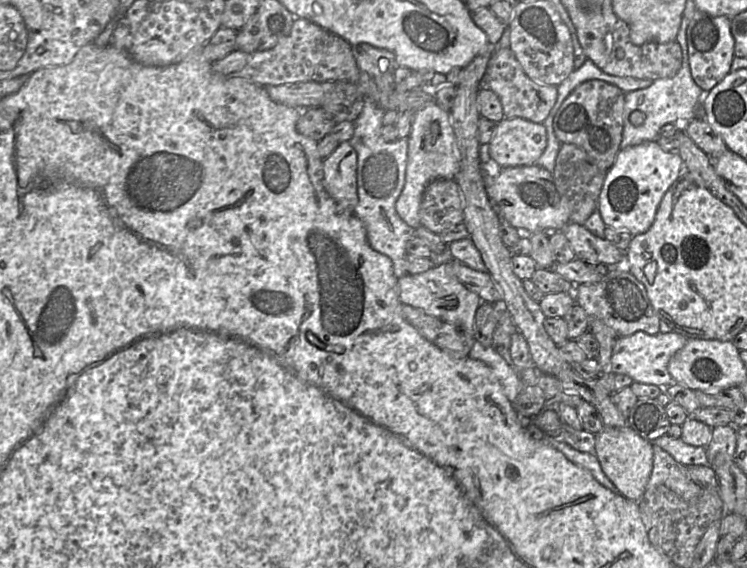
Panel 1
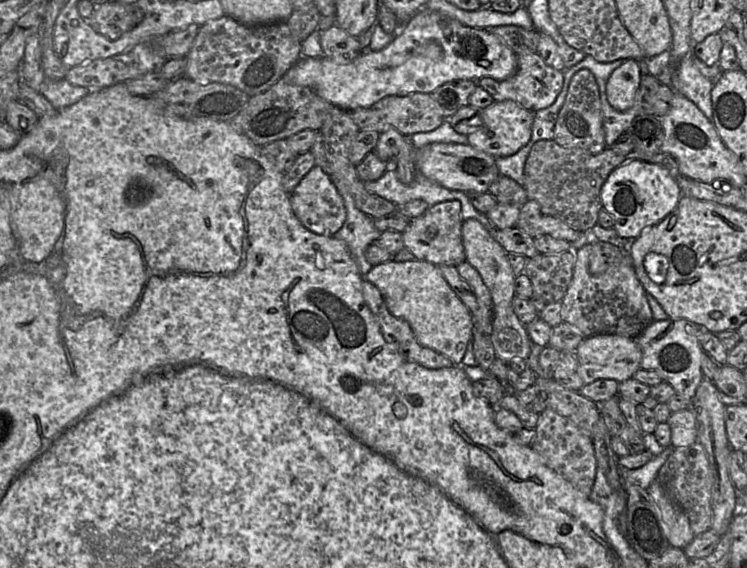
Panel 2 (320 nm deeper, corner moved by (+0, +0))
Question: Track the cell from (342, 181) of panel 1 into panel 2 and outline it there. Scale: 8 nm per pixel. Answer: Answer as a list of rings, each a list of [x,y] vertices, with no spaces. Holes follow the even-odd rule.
[[[314,166],[290,194],[295,217],[309,231],[320,236],[333,236],[346,220],[346,208],[330,176],[320,166]]]

